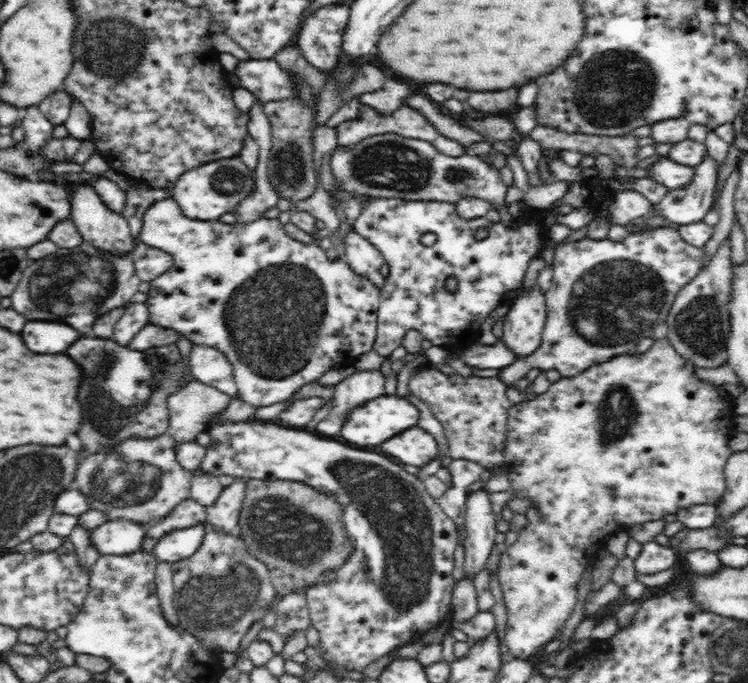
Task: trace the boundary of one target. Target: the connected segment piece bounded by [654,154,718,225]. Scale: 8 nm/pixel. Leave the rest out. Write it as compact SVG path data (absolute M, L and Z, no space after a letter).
M706 154L693 169L691 183L682 188L669 189L667 196L654 205L659 215L670 222L679 225L700 222L711 209L718 176L716 161Z

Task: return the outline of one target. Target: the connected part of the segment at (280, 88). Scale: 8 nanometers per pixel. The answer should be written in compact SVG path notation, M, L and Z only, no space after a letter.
M273 59L240 61L235 69L241 87L258 101L268 103L299 96L296 83Z

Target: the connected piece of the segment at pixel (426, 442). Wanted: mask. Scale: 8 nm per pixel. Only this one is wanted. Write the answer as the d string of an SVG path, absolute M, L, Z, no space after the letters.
M412 426L390 440L379 444L381 453L402 465L426 466L439 454L438 445L432 435L418 426Z

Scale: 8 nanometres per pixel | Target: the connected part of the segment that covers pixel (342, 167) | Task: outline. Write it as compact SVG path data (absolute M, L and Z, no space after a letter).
M392 133L362 140L351 149L337 146L331 155L331 172L338 186L352 194L406 201L446 201L454 206L463 198L474 197L494 205L496 211L505 204L507 186L497 168L484 161L482 155L451 157L427 141Z

